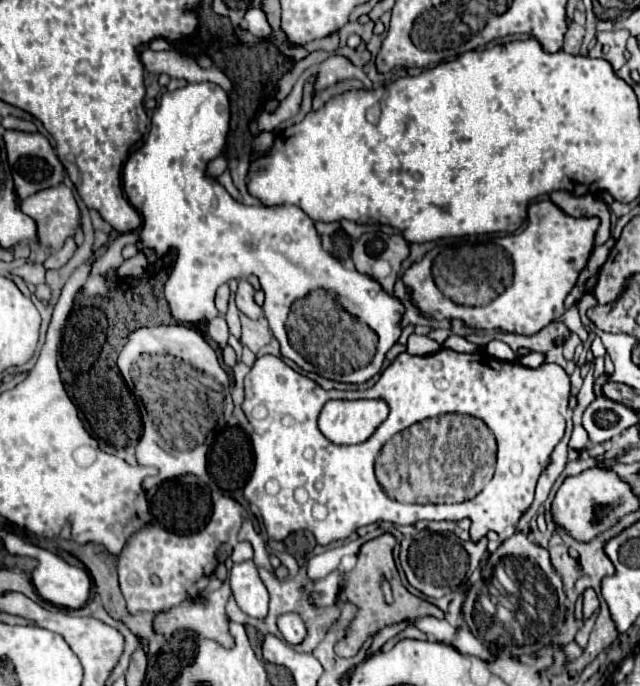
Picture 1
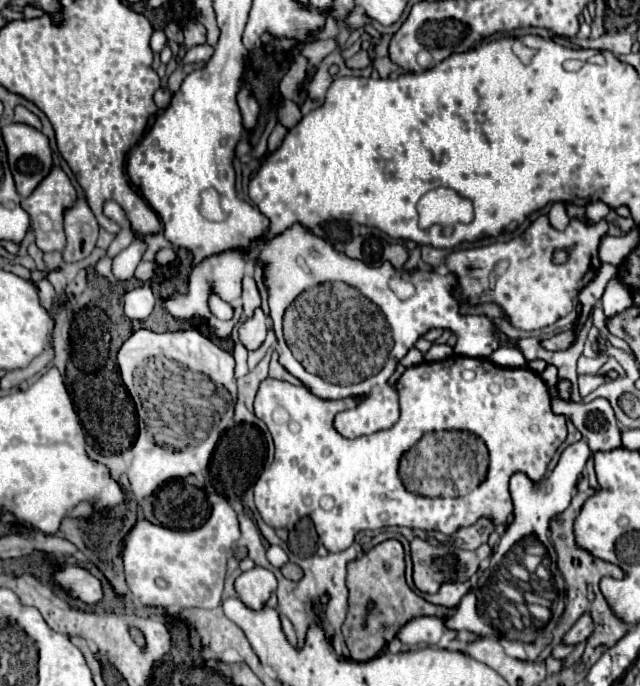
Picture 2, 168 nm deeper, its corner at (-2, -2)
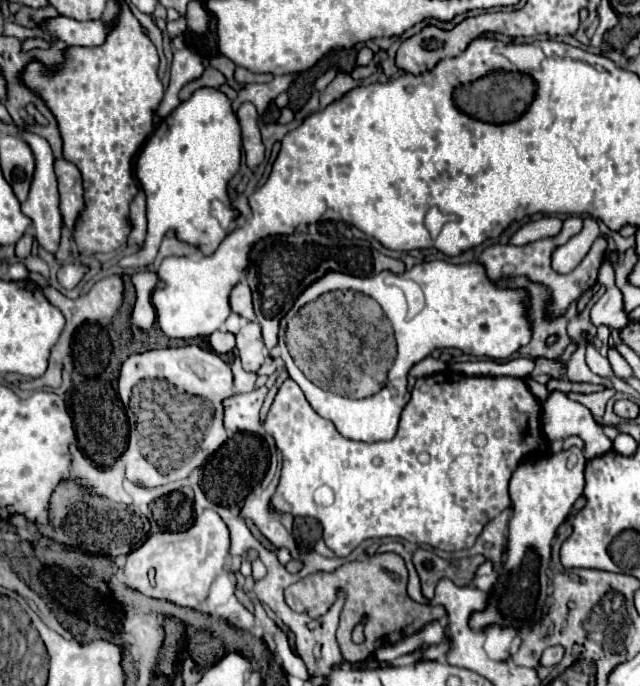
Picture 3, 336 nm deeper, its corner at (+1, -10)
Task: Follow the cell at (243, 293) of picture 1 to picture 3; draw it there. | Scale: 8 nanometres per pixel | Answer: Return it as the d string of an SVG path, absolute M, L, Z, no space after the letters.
M241 280L233 292L231 292L231 310L247 320L255 320L255 312L253 312L253 304L251 304L251 290L249 290L249 284L247 280Z

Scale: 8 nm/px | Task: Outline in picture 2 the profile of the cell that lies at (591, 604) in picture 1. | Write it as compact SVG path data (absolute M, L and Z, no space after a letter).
M584 614L562 638L562 644L580 644L592 634L592 620L588 614Z

